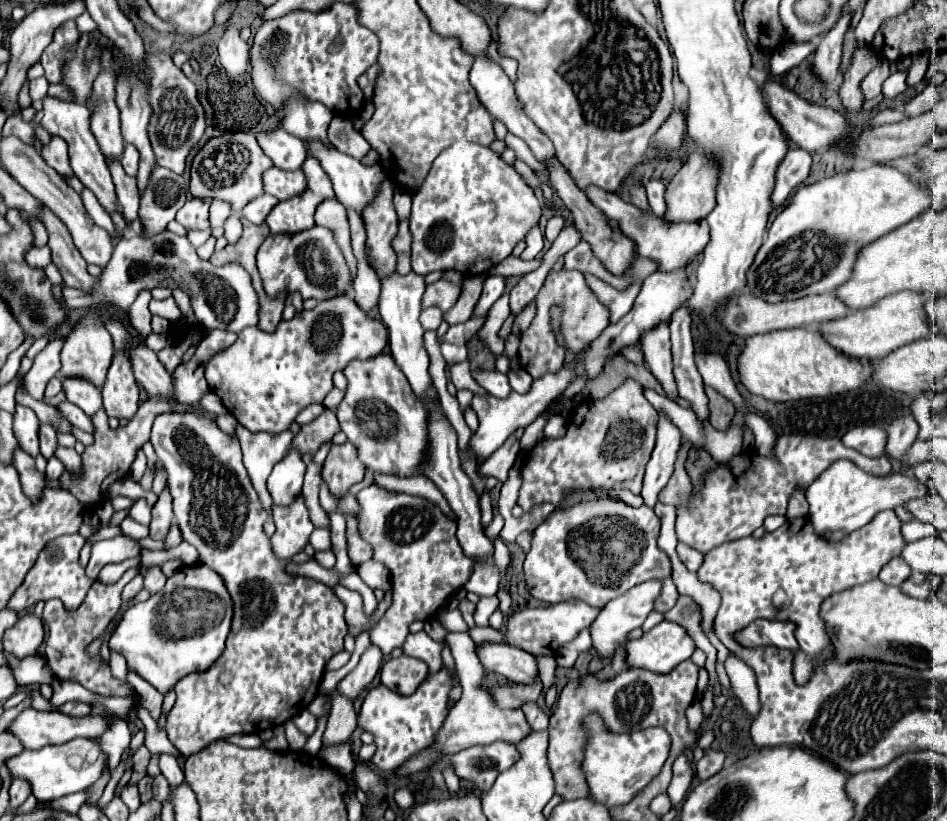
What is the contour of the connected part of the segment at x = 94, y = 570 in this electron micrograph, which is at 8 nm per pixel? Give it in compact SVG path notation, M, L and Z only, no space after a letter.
M115 536L115 538L95 541L92 545L89 564L87 564L87 576L95 580L99 570L105 564L123 562L127 558L137 558L139 550L141 550L139 540L131 536Z

